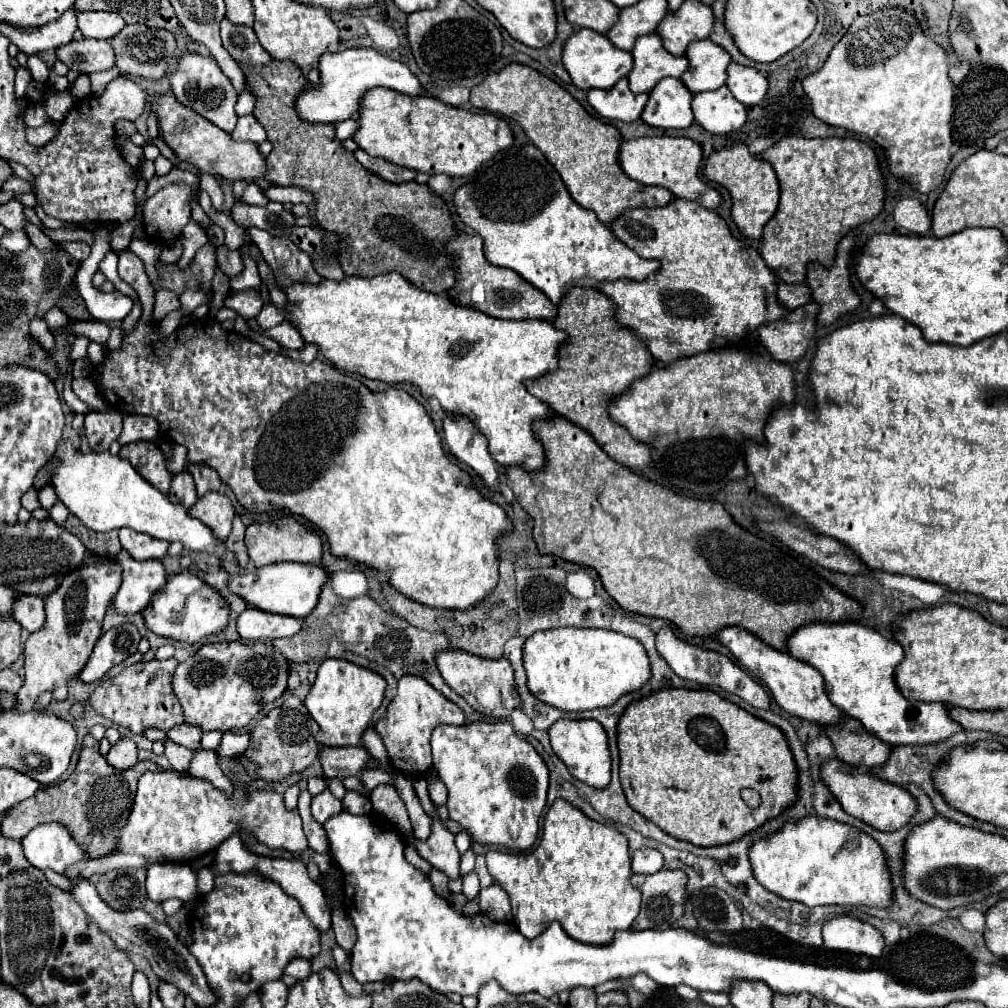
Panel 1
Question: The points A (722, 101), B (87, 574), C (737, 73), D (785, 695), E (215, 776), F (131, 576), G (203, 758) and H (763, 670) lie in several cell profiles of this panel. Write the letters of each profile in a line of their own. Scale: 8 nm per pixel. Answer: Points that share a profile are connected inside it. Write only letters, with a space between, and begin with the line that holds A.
A
B
C
D H
E G
F

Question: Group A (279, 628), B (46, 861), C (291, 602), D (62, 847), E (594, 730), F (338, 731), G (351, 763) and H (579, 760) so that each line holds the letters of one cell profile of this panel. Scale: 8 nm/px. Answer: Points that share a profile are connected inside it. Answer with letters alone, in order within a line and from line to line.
A
B D
C
E H
F
G

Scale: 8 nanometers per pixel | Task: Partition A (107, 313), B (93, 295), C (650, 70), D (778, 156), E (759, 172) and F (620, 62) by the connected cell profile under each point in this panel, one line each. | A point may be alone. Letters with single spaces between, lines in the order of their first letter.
A B
C
D
E
F

